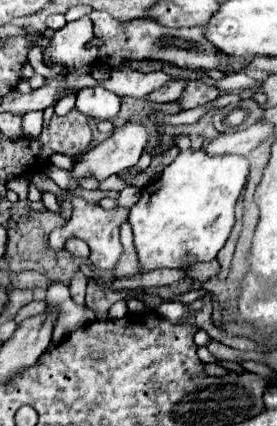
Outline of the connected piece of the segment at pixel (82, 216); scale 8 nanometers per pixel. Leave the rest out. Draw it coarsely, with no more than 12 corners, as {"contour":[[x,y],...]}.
{"contour":[[73,196],[73,216],[49,234],[63,250],[71,236],[91,248],[91,264],[113,272],[123,246],[121,226],[128,210],[103,210]]}

